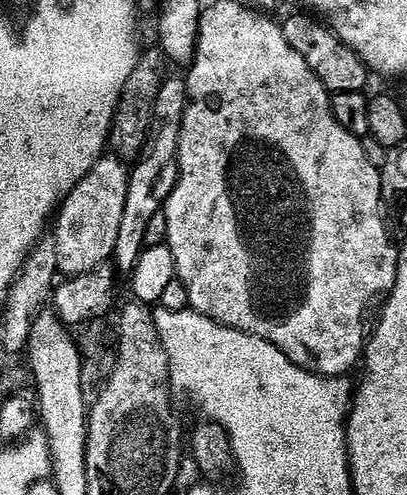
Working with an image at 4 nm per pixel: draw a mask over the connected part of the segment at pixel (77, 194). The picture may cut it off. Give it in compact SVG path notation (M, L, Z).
M107 153L100 157L91 166L91 172L67 192L58 208L59 224L55 227L53 242L59 269L64 276L84 275L86 271L104 266L112 258L130 187L128 164L115 155Z

